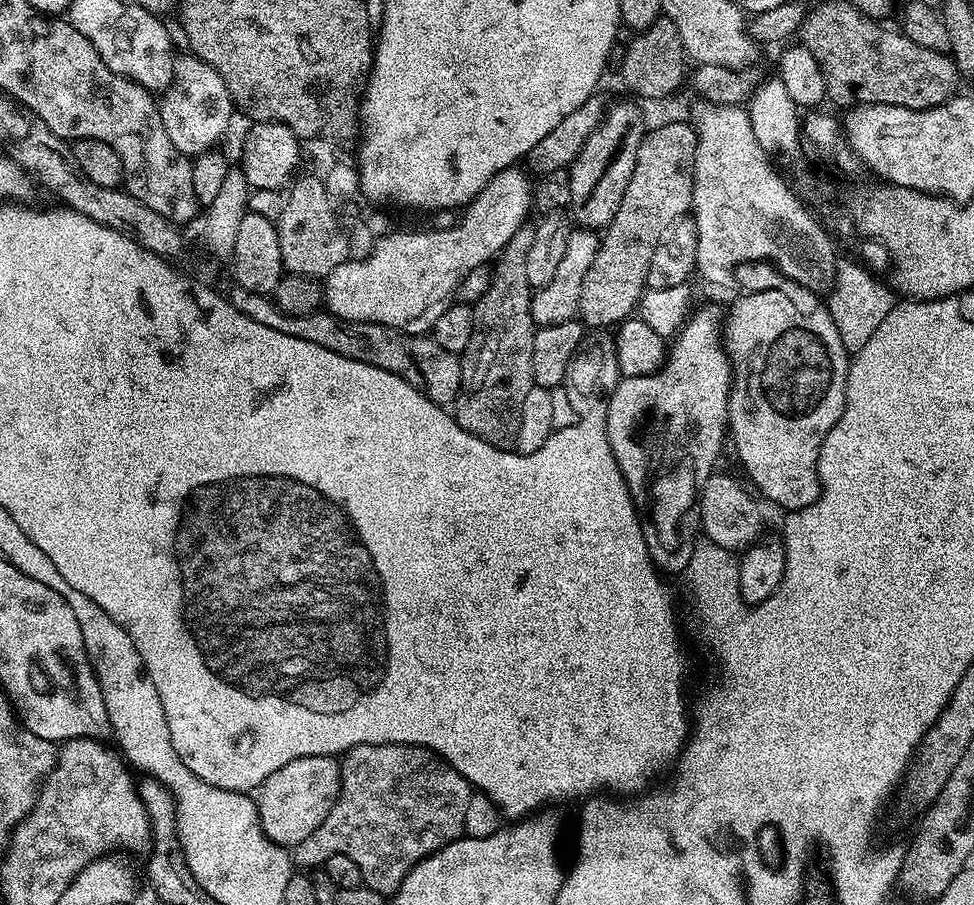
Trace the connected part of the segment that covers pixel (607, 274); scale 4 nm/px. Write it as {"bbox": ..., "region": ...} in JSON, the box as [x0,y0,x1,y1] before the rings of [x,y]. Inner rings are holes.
{"bbox":[578,120,696,329],"region":[[[676,120],[673,124],[664,124],[661,128],[654,129],[653,132],[652,129],[645,131],[642,146],[638,146],[638,162],[634,166],[634,174],[630,174],[630,186],[626,186],[626,194],[618,206],[618,214],[614,214],[603,233],[594,263],[590,265],[590,270],[586,270],[586,282],[582,282],[578,316],[589,329],[611,329],[637,311],[640,298],[646,291],[654,250],[658,250],[664,237],[689,215],[694,194],[695,161],[696,130],[691,123],[683,124],[682,121]]]}

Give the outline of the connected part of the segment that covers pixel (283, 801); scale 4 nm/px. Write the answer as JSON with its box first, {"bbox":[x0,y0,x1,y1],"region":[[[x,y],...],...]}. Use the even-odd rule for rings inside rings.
{"bbox":[255,756,340,850],"region":[[[311,756],[298,758],[282,766],[282,770],[274,770],[274,774],[260,784],[255,802],[264,833],[275,844],[292,850],[326,822],[326,814],[334,810],[339,797],[340,760],[335,756]]]}

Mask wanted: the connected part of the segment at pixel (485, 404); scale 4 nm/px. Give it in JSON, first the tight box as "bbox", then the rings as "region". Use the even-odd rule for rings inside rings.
{"bbox":[454,226,537,446],"region":[[[525,226],[506,242],[506,246],[494,261],[491,269],[492,281],[482,294],[482,298],[473,307],[474,334],[470,334],[470,346],[460,356],[462,382],[460,393],[454,401],[454,415],[458,426],[478,438],[491,444],[508,446],[513,443],[520,429],[522,410],[526,406],[526,398],[534,387],[534,338],[537,325],[532,323],[532,293],[526,278],[526,262],[530,254],[530,246],[534,246],[534,231]]]}

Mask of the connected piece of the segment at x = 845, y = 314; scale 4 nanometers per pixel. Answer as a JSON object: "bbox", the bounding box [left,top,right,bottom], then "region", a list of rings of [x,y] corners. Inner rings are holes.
{"bbox":[826,260,896,354],"region":[[[848,260],[839,261],[836,265],[835,282],[828,293],[827,300],[829,300],[826,301],[826,307],[838,328],[842,346],[849,354],[855,354],[866,346],[866,342],[870,342],[871,335],[878,330],[883,319],[896,303],[893,289],[889,285],[884,286],[874,280],[873,276],[867,272],[869,269],[864,268]]]}

